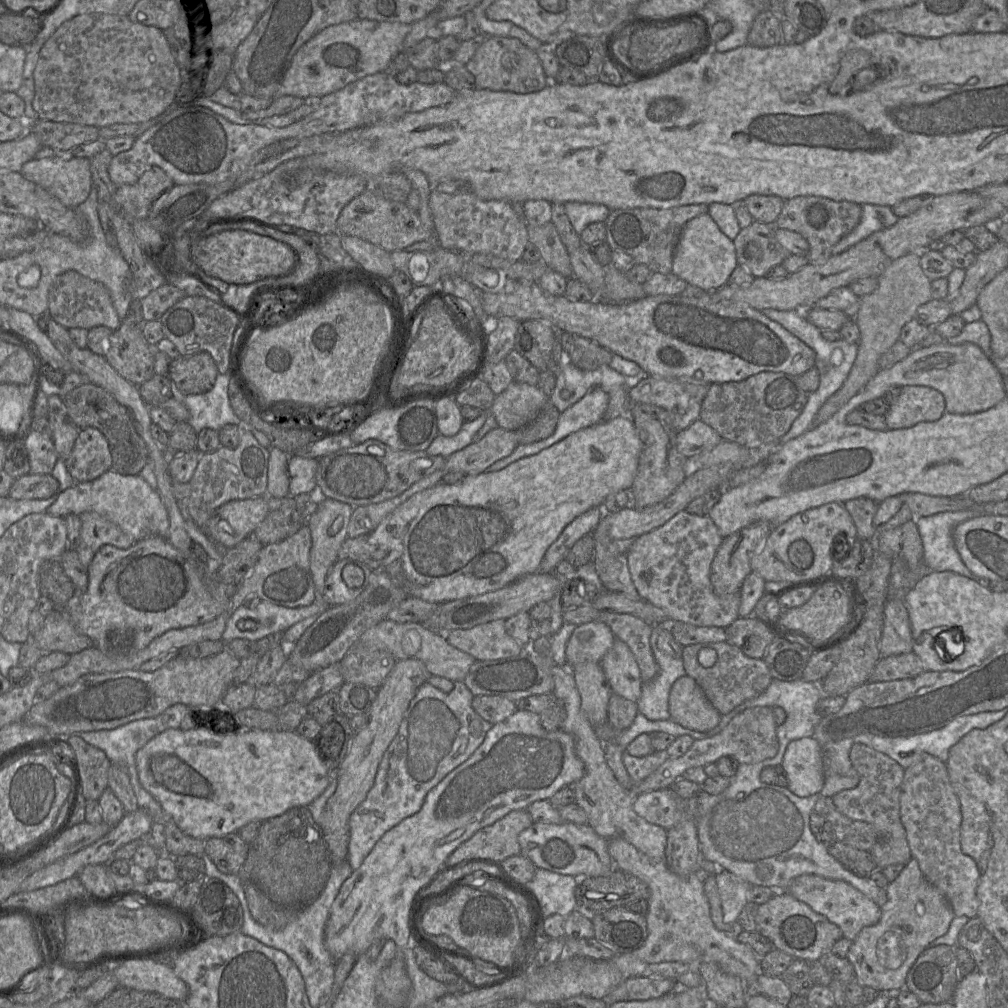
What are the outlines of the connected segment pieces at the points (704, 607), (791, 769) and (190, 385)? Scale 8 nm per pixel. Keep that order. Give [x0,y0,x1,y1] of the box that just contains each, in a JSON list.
[[627,510,740,628],[782,737,824,797],[168,352,218,396]]

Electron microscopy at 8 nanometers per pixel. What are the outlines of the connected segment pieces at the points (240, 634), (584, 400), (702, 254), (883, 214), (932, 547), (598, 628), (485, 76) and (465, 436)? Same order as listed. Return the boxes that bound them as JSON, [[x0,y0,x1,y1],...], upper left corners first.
[[221,600,327,643],[485,388,609,472],[672,213,737,291],[832,204,899,255],[915,510,991,588],[566,622,616,668],[465,36,551,94],[426,410,487,457]]

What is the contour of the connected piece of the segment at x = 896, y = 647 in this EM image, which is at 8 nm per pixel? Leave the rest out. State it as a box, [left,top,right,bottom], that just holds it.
[881,598,913,657]

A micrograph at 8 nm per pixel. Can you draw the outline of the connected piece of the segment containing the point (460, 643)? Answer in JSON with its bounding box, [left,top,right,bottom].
[445,619,524,660]

